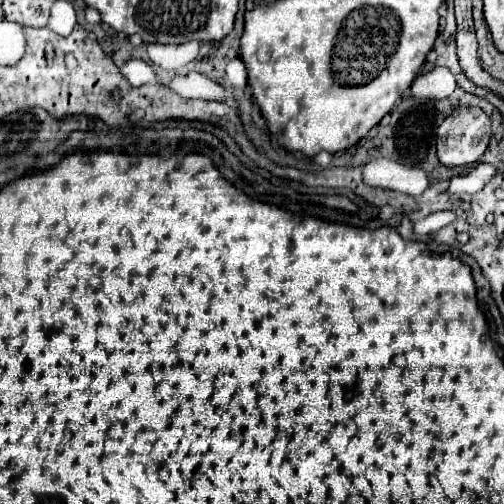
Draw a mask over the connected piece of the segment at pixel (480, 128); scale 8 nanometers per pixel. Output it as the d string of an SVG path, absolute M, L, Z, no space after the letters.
M458 107L438 127L438 159L446 167L480 161L490 141L490 117L480 107Z

